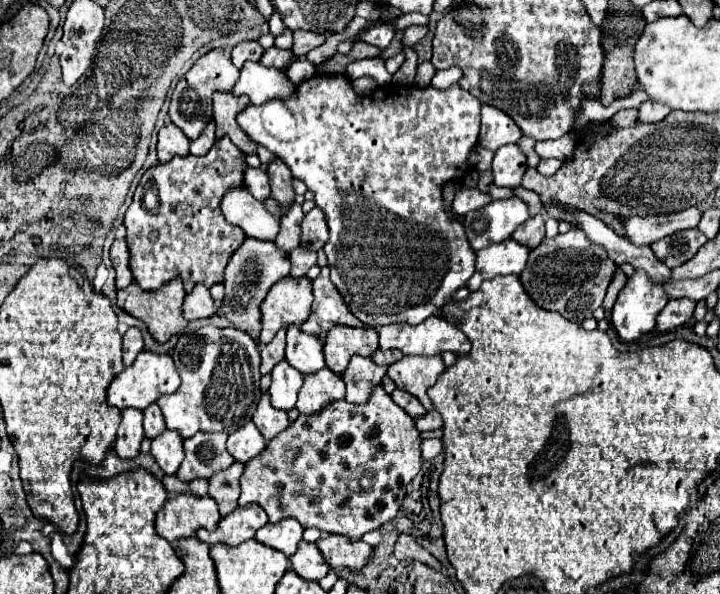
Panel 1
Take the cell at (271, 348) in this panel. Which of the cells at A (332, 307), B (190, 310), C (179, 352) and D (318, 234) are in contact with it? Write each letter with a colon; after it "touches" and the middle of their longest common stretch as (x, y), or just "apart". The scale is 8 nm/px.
A: apart
B: apart
C: touches (261, 360)
D: apart

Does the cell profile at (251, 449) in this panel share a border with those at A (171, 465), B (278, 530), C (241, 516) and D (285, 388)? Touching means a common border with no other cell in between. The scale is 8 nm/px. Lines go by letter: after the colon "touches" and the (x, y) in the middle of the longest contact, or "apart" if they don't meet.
A: apart
B: apart
C: apart
D: apart

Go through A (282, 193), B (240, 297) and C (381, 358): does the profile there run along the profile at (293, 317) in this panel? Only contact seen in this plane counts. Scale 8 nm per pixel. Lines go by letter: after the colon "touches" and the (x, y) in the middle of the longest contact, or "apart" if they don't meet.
A: apart
B: touches (262, 301)
C: apart

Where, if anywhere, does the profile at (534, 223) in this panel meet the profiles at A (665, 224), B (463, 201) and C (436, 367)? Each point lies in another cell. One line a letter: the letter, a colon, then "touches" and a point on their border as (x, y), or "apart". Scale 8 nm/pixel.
A: apart
B: apart
C: apart

